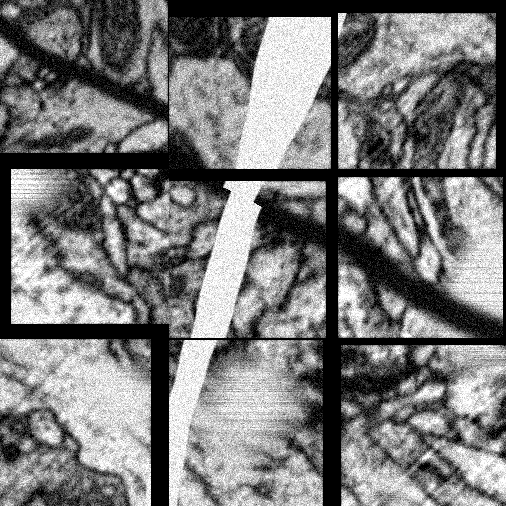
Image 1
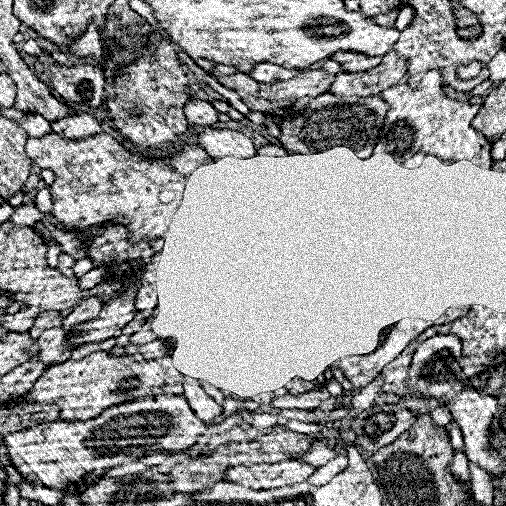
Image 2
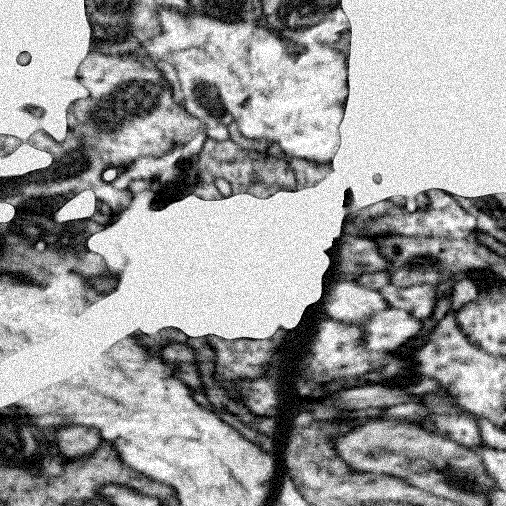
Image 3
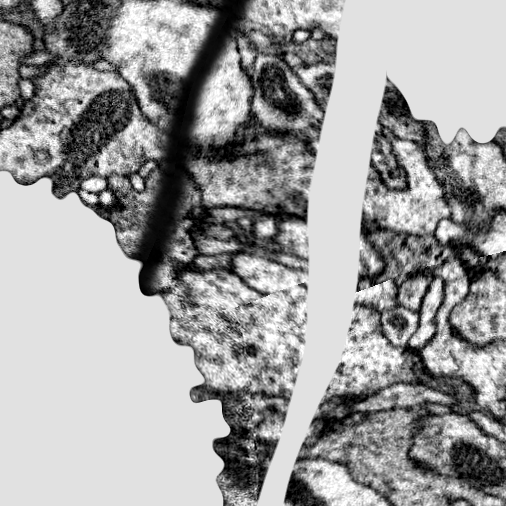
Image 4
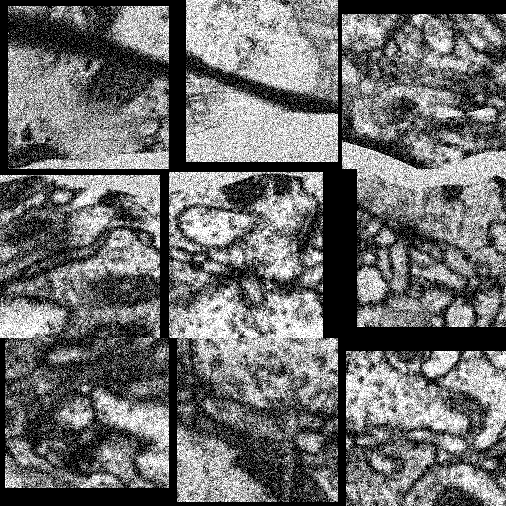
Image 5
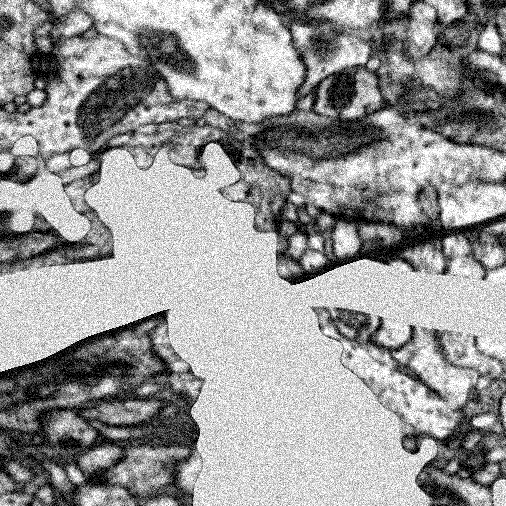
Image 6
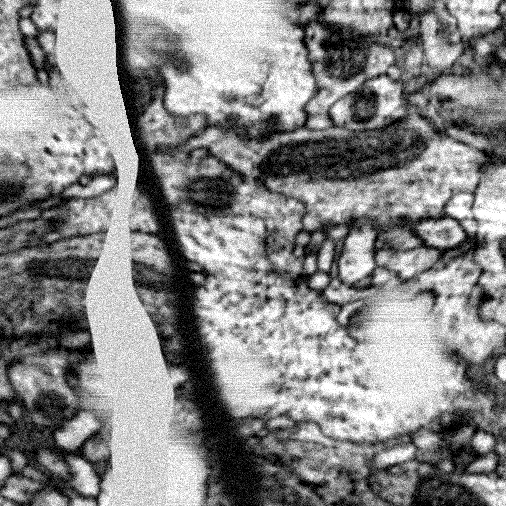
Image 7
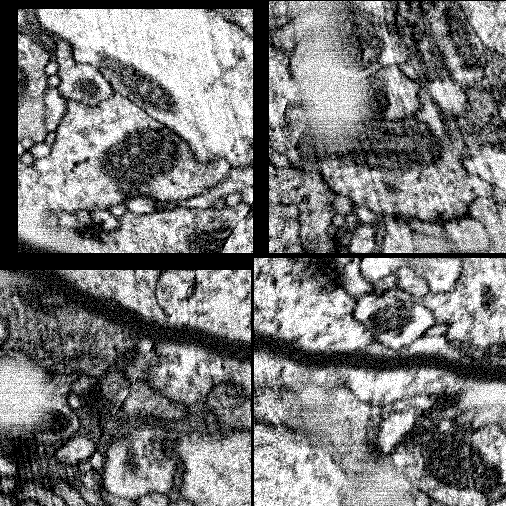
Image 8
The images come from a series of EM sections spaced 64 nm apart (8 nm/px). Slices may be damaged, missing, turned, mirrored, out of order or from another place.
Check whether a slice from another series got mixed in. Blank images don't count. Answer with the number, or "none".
2

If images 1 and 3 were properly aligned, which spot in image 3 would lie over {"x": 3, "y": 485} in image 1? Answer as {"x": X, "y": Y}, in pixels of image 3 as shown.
{"x": 29, "y": 505}

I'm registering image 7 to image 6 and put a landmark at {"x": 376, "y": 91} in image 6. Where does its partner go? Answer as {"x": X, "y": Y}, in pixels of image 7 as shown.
{"x": 400, "y": 102}

